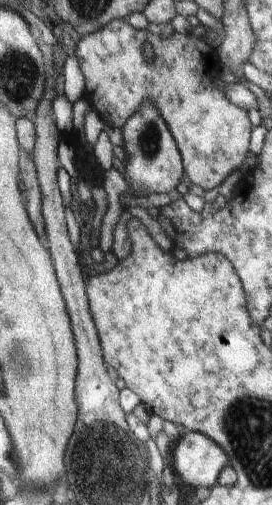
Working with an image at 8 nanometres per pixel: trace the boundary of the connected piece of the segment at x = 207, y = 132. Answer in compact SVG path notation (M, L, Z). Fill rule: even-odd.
M113 19L97 32L81 35L76 44L81 72L84 74L85 97L93 104L105 125L123 128L126 120L136 113L143 101L151 101L161 114L175 139L182 156L184 172L191 183L205 190L220 186L235 170L239 169L249 150L251 121L248 111L233 104L224 93L226 83L219 77L224 64L215 48L209 46L193 34L181 34L175 31L169 38L161 38L151 33L133 28L125 19ZM145 46L151 46L153 60L145 58Z

